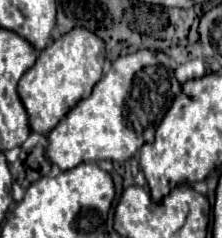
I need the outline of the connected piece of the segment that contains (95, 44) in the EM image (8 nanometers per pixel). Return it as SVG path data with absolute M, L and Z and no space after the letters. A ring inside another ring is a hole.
M76 27L58 41L52 41L18 83L18 95L28 111L30 129L40 135L48 135L66 117L66 111L78 103L78 99L86 99L86 95L90 95L94 83L102 77L102 65L104 43L82 27Z

